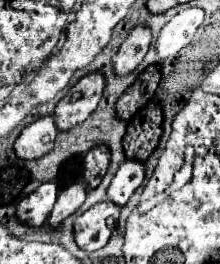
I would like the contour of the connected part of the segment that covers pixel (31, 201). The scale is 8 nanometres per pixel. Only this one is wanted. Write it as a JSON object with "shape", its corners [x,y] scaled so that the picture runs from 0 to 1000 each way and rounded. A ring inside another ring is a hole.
{"shape":[[[241,682],[195,689],[159,727],[114,742],[77,780],[77,811],[95,818],[95,841],[132,856],[195,856],[241,803],[259,735],[268,735],[259,689]]]}

